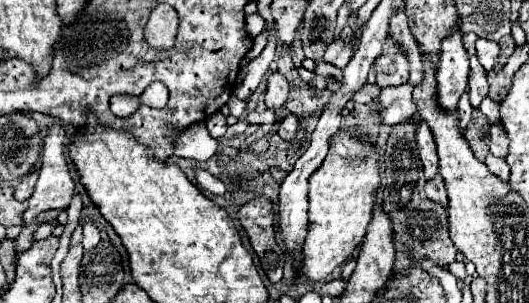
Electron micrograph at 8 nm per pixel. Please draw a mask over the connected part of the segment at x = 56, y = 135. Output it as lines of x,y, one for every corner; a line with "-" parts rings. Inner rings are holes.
54,124
46,138
44,138
44,150
42,150
42,168
40,168
40,178
38,178
38,184
34,188
34,194
30,196
28,200
28,208
24,212
24,226
22,226
22,232
20,236
16,238
16,254
22,254
22,250
30,250
30,246
34,244
34,232
36,228
42,224
38,222
36,218
42,214
42,212
48,212
48,210
66,210
70,206
70,200
72,200
72,194
74,194
74,182
70,178
70,172
68,172
68,162
66,162
66,132
62,126

